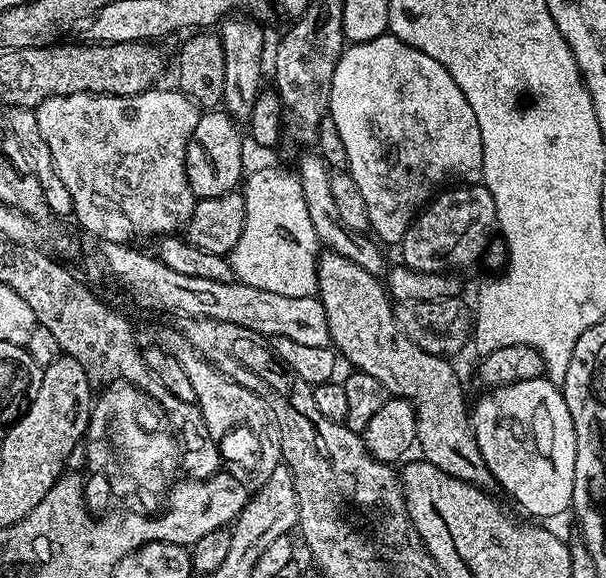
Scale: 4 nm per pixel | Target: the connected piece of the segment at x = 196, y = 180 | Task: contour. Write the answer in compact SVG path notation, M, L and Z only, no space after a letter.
M211 108L200 113L197 128L193 128L193 136L185 152L185 172L189 180L189 188L193 188L196 199L225 196L240 185L245 174L243 138L245 142L245 134L240 123L230 118L226 110Z

